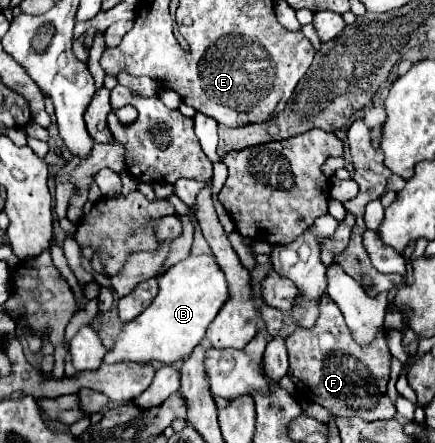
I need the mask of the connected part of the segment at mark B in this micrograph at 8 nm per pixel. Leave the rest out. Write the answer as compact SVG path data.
M189 256L171 266L159 276L159 294L153 304L135 320L127 322L119 332L105 362L139 362L139 364L173 364L187 358L205 336L207 326L215 320L221 306L227 302L229 290L225 276L215 262L215 256Z

